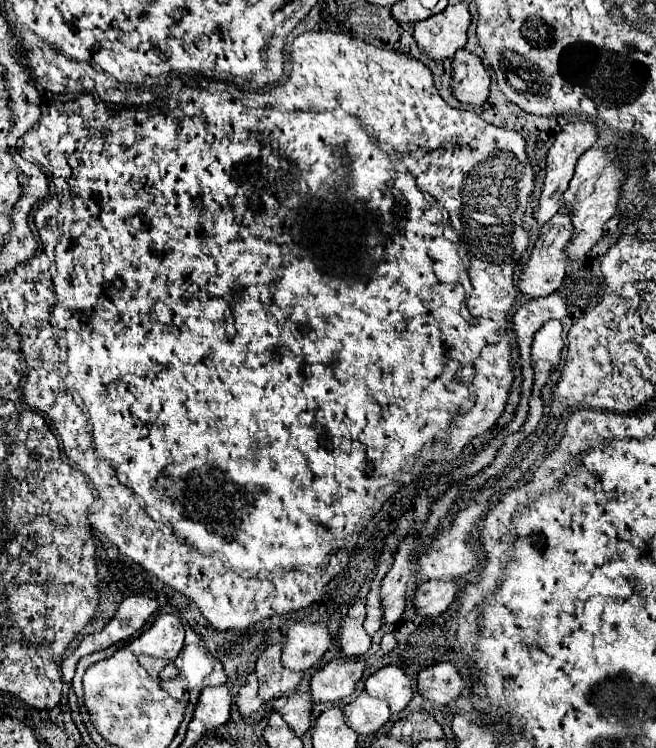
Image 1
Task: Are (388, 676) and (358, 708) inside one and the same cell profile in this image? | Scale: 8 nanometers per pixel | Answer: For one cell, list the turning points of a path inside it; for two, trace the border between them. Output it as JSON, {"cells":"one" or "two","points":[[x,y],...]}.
{"cells":"two","points":[[365,690],[371,697],[376,697],[387,701],[387,703],[389,704],[389,709],[391,710],[392,714]]}

